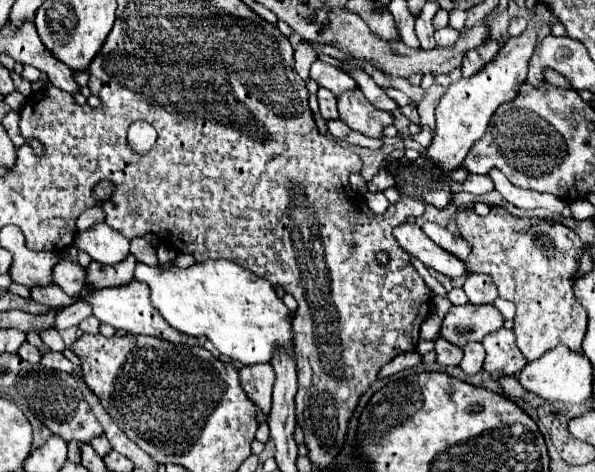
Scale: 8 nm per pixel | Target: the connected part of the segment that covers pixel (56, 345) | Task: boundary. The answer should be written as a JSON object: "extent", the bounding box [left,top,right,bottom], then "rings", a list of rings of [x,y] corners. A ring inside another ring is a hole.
{"extent":[41,329,65,351],"rings":[[[47,329],[47,331],[41,331],[41,341],[51,349],[51,351],[63,351],[65,345],[63,345],[63,339],[61,335],[55,331],[55,329]]]}

